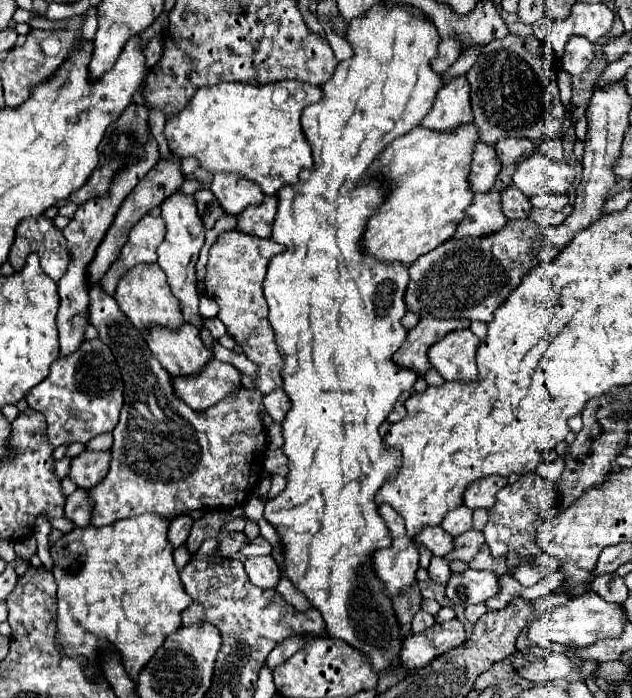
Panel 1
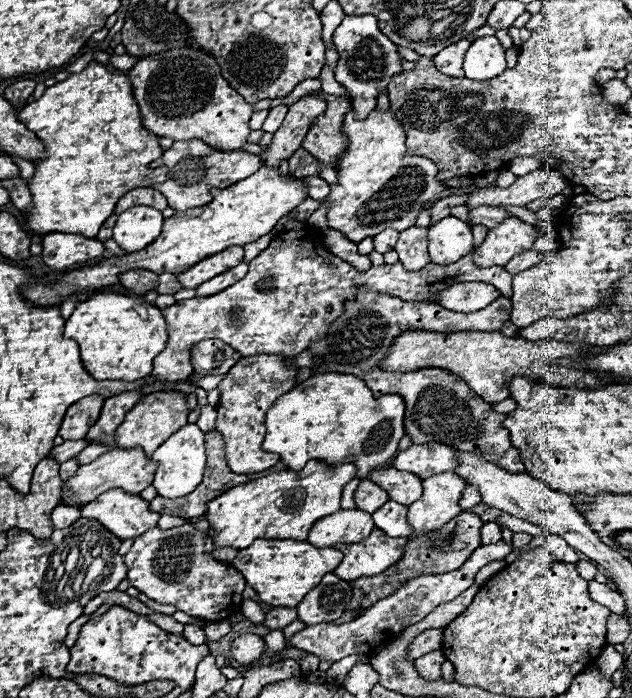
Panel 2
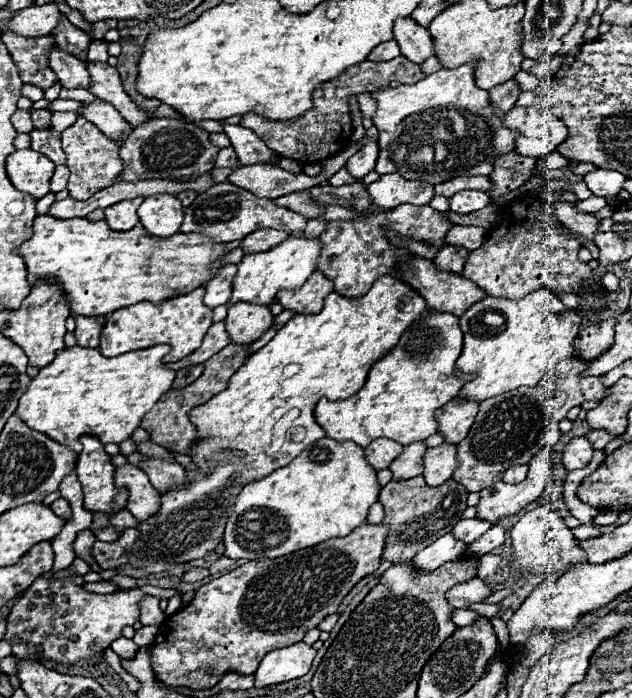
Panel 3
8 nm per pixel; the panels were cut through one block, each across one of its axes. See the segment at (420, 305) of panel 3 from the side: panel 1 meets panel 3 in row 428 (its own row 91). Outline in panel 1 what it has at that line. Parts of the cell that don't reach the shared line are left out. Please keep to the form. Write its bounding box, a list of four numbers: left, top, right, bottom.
[164,80,323,196]

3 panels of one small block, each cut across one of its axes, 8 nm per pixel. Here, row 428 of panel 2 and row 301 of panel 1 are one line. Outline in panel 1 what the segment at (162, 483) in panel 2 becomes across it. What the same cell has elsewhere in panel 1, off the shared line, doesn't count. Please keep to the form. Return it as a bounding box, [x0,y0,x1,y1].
[156,194,204,330]

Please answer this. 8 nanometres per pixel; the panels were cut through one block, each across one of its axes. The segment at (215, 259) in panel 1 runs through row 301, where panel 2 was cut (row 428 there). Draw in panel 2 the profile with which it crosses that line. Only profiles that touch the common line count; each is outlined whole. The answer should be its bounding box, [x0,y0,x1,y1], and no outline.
[216,354,300,474]

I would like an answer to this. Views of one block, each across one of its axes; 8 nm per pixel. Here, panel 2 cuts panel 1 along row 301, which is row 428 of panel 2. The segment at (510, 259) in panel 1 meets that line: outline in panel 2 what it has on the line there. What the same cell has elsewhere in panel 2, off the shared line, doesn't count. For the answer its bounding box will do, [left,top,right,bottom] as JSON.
[310,290,524,474]

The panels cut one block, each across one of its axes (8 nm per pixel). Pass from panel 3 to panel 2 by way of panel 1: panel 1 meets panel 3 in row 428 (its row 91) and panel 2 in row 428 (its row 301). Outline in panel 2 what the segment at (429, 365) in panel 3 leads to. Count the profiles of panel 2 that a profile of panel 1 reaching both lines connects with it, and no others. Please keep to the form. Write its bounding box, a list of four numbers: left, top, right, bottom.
[262,372,404,478]

